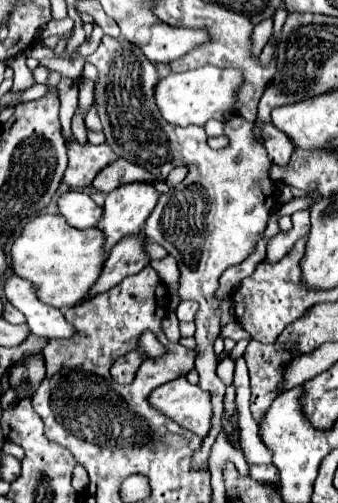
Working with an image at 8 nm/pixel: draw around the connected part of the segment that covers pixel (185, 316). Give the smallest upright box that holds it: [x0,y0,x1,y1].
[177,300,197,320]

